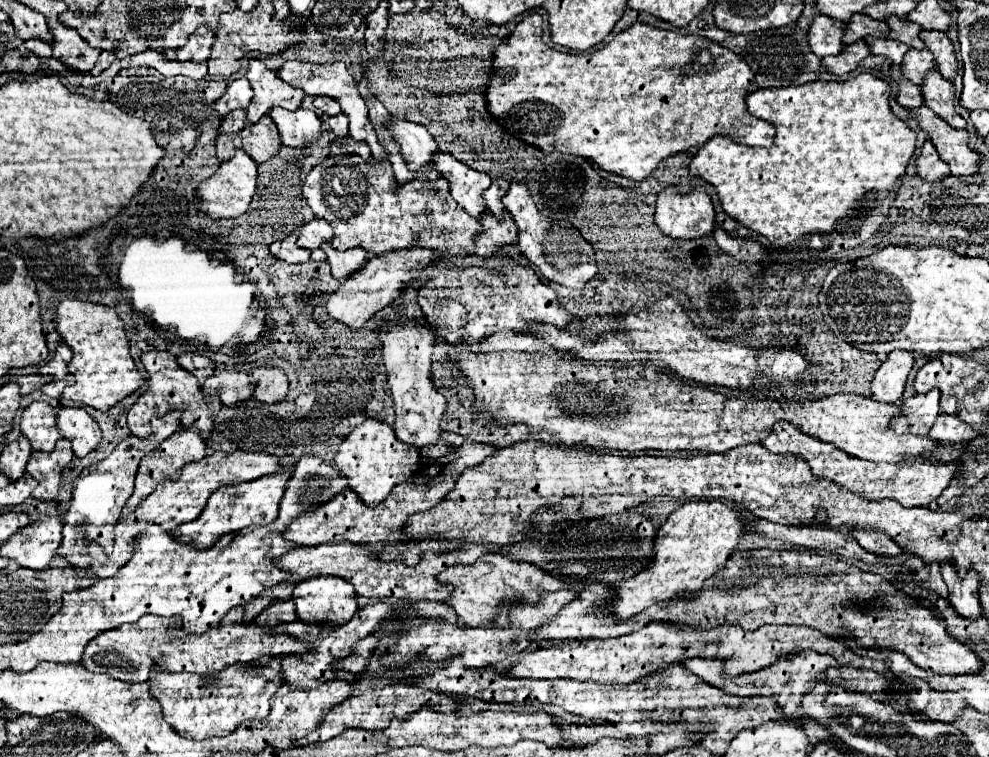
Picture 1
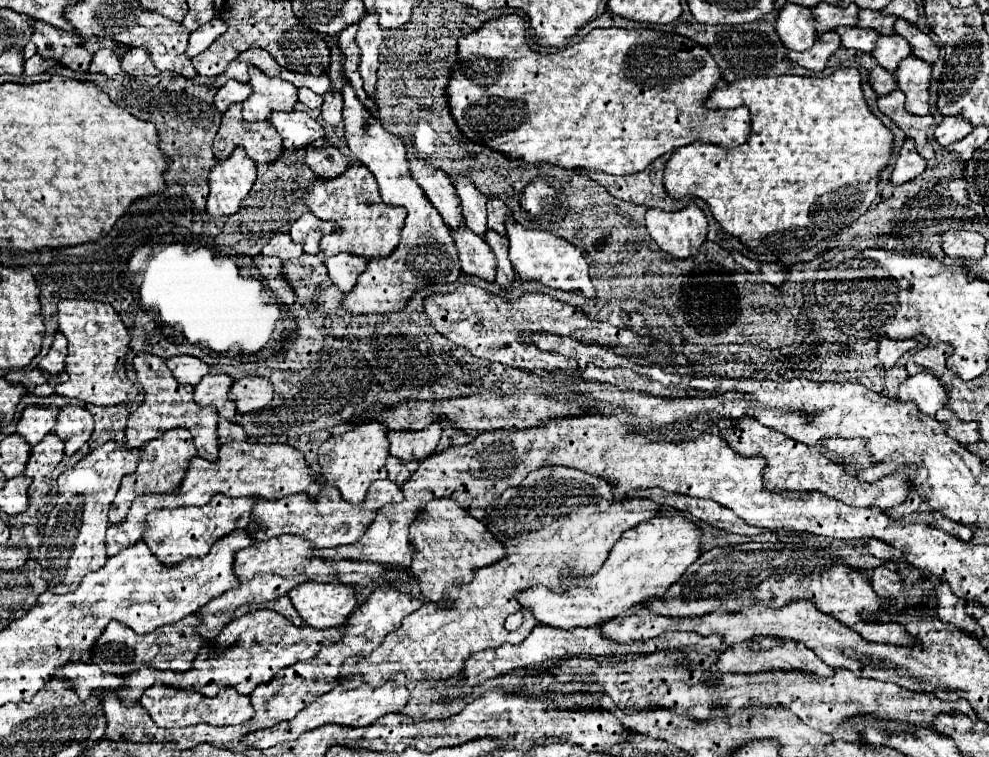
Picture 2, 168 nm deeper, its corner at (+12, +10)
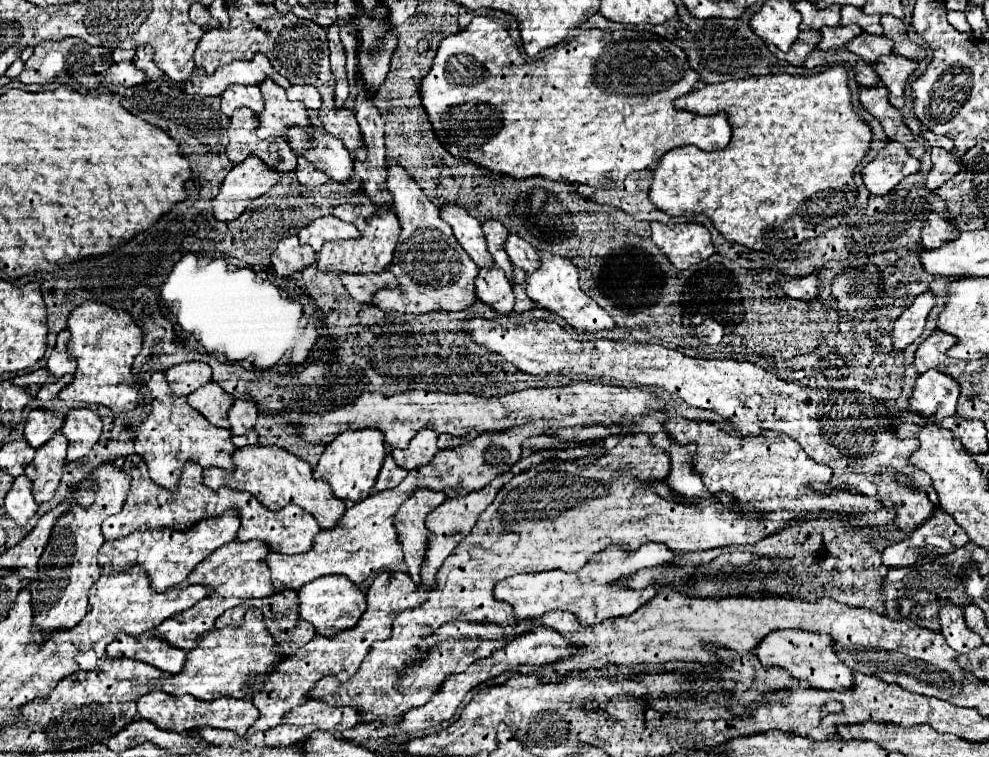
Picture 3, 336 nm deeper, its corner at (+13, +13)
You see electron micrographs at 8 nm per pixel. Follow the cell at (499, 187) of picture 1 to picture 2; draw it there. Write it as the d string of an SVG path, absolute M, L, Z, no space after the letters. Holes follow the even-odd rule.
M489 199L487 201L487 213L489 213L489 229L497 231L501 237L507 233L505 231L505 221L509 217L509 209L501 199Z

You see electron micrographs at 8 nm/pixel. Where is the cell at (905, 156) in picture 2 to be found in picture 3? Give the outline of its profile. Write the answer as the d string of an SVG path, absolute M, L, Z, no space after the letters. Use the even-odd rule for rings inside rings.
M888 142L878 156L864 166L864 184L872 194L886 194L894 190L900 180L920 170L920 160L912 158L900 142Z

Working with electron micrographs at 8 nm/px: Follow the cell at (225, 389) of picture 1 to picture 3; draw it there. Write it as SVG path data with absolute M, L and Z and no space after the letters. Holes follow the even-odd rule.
M208 382L204 384L200 390L192 392L188 396L188 404L192 408L196 408L198 412L202 412L208 422L212 422L214 426L222 426L228 428L228 408L232 406L234 396L224 392L218 382Z

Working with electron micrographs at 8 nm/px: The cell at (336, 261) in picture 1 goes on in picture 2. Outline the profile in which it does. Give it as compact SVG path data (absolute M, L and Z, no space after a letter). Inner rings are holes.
M339 253L325 259L325 265L329 269L331 281L343 291L349 293L349 289L355 287L357 277L365 271L369 259L365 257L349 257L349 253Z

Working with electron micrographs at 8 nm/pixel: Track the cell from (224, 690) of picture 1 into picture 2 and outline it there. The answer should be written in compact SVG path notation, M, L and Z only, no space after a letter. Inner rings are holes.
M153 685L147 689L139 701L151 719L165 729L171 729L175 725L195 725L195 723L209 723L209 725L241 725L247 723L253 717L253 705L249 697L241 697L237 691L221 691L217 697L205 697L193 691L185 689L169 689L165 685Z

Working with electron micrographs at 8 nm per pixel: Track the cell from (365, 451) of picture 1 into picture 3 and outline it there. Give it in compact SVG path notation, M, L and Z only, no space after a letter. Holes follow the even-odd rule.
M346 430L340 438L332 440L326 450L322 452L318 466L314 468L314 478L322 478L332 486L332 492L340 500L360 502L370 496L378 472L386 458L384 434L380 430Z

